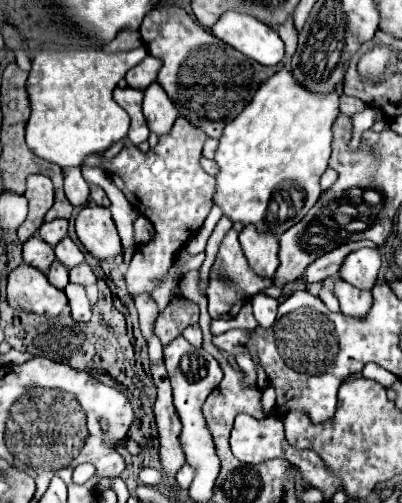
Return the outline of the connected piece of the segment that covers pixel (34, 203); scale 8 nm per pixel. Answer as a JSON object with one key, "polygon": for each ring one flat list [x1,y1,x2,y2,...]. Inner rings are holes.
{"polygon":[[32,174,26,180,26,200,28,200,28,218,24,224,18,228,18,238,20,242,26,242,30,236,36,234,36,230,44,222,44,214,50,210,54,203,54,186,48,176,42,174]]}

